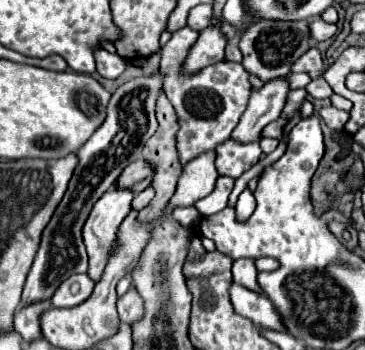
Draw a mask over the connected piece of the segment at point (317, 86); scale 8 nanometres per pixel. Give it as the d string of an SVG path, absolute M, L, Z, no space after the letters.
M322 76L316 78L316 80L312 80L312 82L306 86L306 90L308 90L308 94L314 96L314 98L330 98L330 96L332 96L332 88L330 88L330 84L328 84Z

